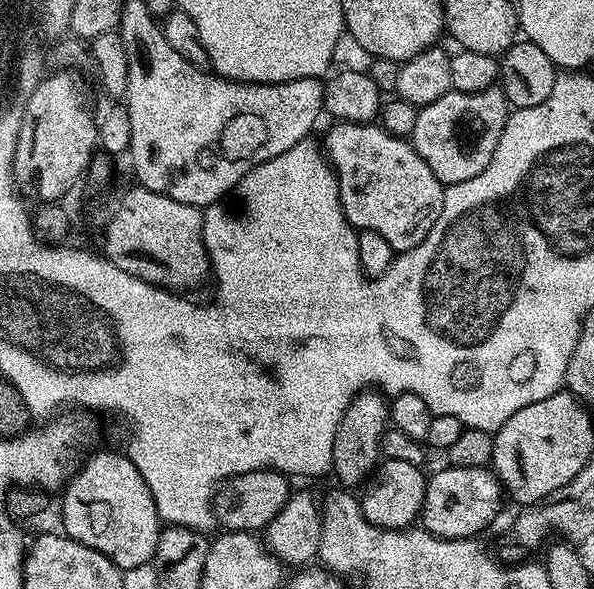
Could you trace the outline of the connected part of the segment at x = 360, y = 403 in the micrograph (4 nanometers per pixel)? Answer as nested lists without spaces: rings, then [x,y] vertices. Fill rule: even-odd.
[[[369,388],[362,394],[357,394],[356,399],[346,408],[338,428],[334,432],[334,448],[332,449],[331,473],[341,487],[356,488],[367,483],[370,475],[375,471],[381,461],[380,441],[385,430],[390,426],[390,402],[383,393]]]

